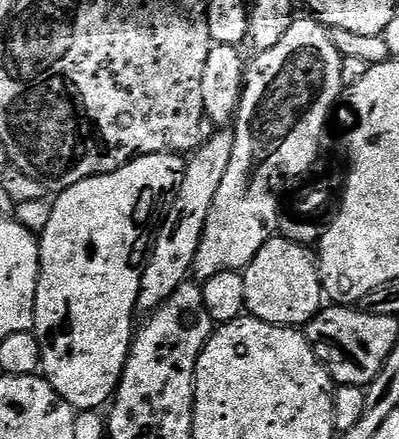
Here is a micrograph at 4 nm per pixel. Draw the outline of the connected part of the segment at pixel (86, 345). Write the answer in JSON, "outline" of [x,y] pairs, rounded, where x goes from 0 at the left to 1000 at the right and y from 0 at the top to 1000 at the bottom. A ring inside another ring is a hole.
{"outline":[[[451,349],[351,353],[341,362],[328,362],[316,376],[306,376],[291,390],[278,390],[263,399],[238,399],[216,412],[195,412],[195,421],[170,426],[163,435],[148,437],[138,446],[125,503],[118,506],[110,526],[98,528],[100,638],[95,640],[90,683],[85,686],[85,731],[80,743],[90,774],[100,781],[105,854],[108,861],[120,866],[123,877],[193,938],[238,936],[258,929],[258,918],[263,916],[263,925],[288,902],[291,879],[301,872],[311,834],[331,795],[331,774],[336,770],[331,718],[338,720],[343,715],[341,688],[346,686],[346,658],[356,649],[361,601],[376,579],[396,510],[404,506],[414,483],[419,483],[431,456],[439,453],[441,435],[456,421],[464,369],[464,355]]]}

